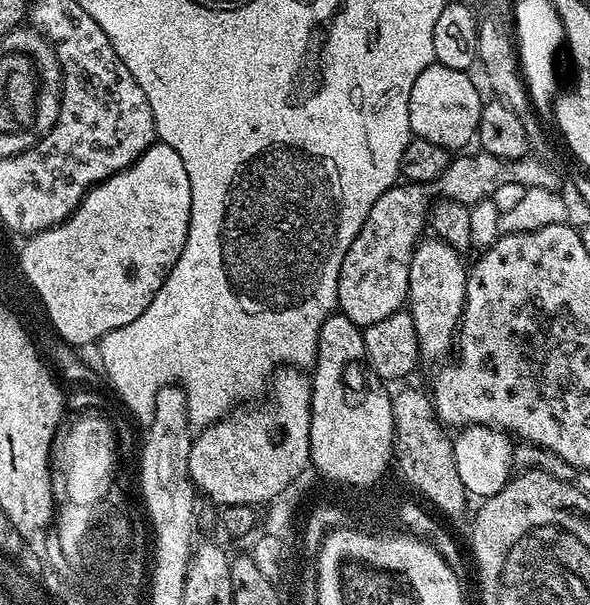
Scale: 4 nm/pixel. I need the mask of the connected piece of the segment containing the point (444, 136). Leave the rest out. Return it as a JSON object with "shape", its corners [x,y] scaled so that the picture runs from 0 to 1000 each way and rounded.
{"shape":[[[737,102],[715,117],[712,129],[705,129],[692,162],[692,195],[697,220],[707,230],[739,235],[739,241],[758,248],[783,248],[795,231],[798,236],[808,226],[820,160],[810,154],[797,124],[795,117],[766,116]]]}

